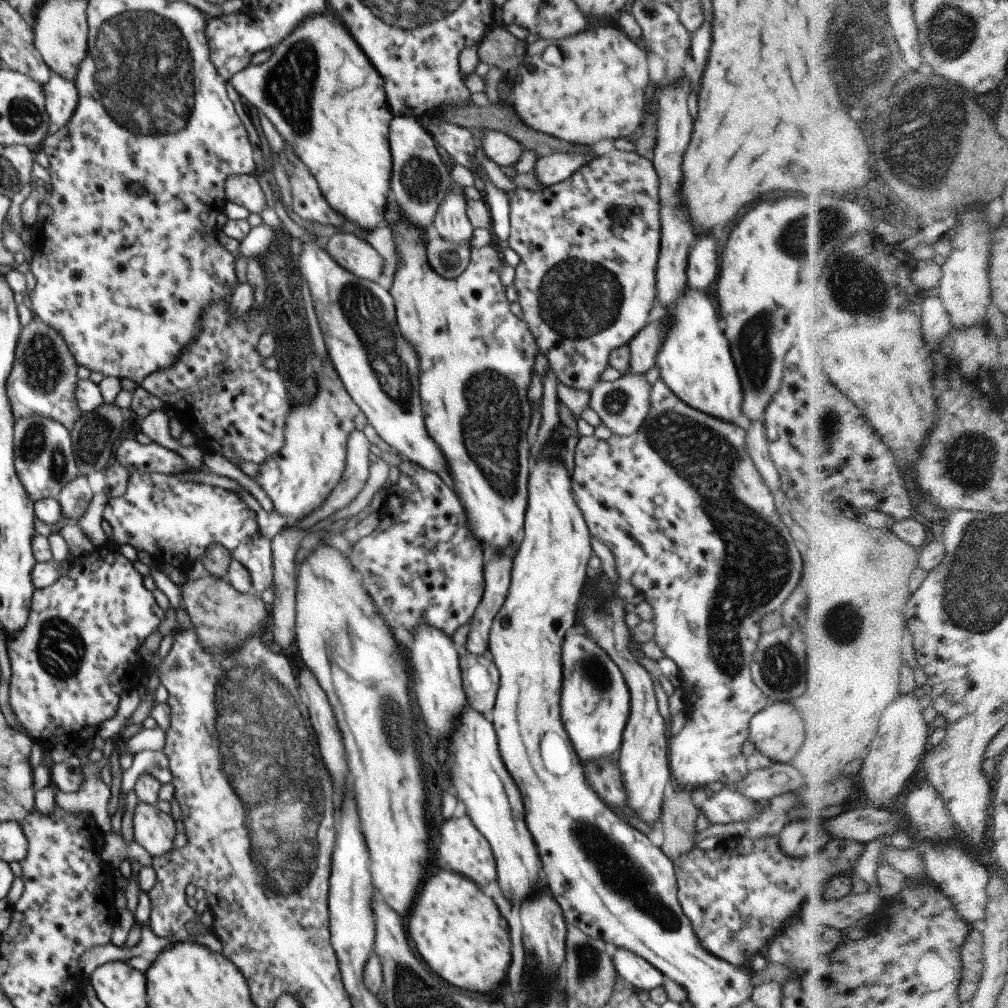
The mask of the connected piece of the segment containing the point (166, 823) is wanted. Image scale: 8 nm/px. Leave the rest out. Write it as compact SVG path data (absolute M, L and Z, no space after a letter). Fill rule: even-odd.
M138 802L133 816L134 840L153 858L170 854L176 836L175 820L158 805Z

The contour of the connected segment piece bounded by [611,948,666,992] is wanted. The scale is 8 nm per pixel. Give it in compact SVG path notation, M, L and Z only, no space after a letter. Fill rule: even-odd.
M617 948L611 957L618 976L632 984L638 992L648 992L666 980L660 970L631 950Z

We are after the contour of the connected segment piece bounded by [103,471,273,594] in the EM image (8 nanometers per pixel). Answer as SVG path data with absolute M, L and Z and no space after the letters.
M132 472L126 492L121 497L109 500L104 509L103 518L111 524L114 545L131 544L137 551L148 552L155 558L157 564L170 564L188 572L194 562L202 558L209 545L221 544L230 551L232 559L241 562L248 570L256 594L273 586L271 539L258 531L256 513L242 501L237 493L227 491L224 487L186 481L178 475L166 473Z

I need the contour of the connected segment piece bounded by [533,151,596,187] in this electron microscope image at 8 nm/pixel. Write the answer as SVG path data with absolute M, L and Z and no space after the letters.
M595 152L592 153L556 153L545 157L537 157L535 162L534 174L536 180L544 187L558 184L572 176L577 168L586 164L590 159L596 156Z

